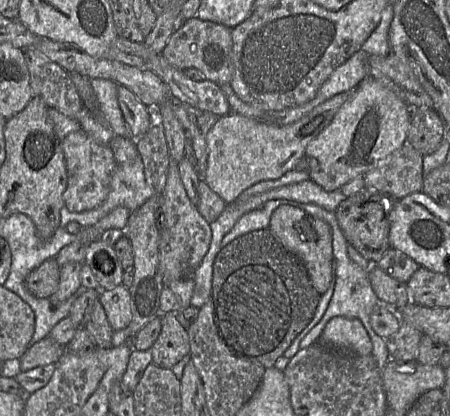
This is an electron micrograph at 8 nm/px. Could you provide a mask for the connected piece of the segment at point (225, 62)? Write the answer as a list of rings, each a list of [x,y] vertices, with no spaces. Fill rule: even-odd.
[[[191,17],[183,20],[181,26],[169,38],[161,55],[177,69],[198,69],[205,80],[218,85],[230,84],[232,78],[232,28]]]

